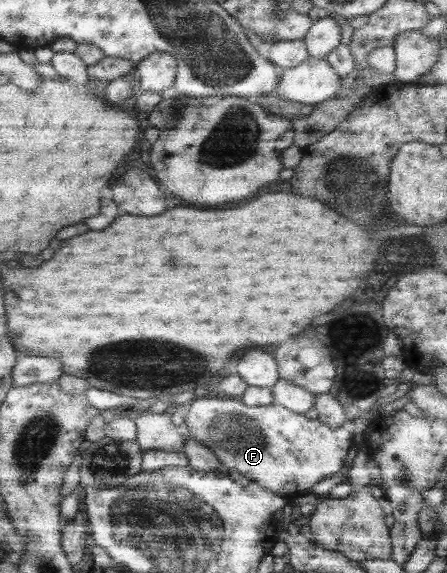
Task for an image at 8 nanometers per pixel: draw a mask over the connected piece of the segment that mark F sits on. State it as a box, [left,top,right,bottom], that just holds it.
[182,397,355,500]

